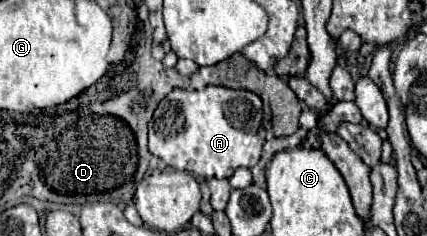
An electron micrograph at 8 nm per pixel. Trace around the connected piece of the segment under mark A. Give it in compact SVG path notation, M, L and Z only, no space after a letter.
M208 85L200 91L174 89L156 107L152 121L148 123L148 149L152 155L164 159L170 167L188 171L202 179L230 179L238 167L254 167L262 154L266 129L262 125L262 99L252 91L228 89Z

